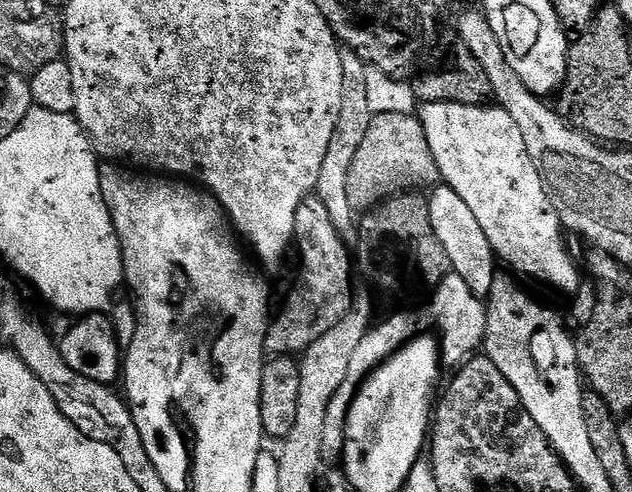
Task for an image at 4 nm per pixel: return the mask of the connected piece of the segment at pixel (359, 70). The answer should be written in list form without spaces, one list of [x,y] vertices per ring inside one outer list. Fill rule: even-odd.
[[[349,49],[341,53],[341,112],[337,116],[337,128],[333,132],[333,140],[329,140],[329,148],[325,152],[325,160],[321,164],[321,176],[317,176],[315,194],[321,205],[322,213],[329,216],[335,226],[338,237],[347,240],[357,230],[357,211],[349,208],[349,196],[345,192],[349,189],[349,167],[361,149],[361,140],[365,140],[365,132],[369,132],[372,112],[369,108],[367,90],[365,89],[365,72],[367,66]]]

